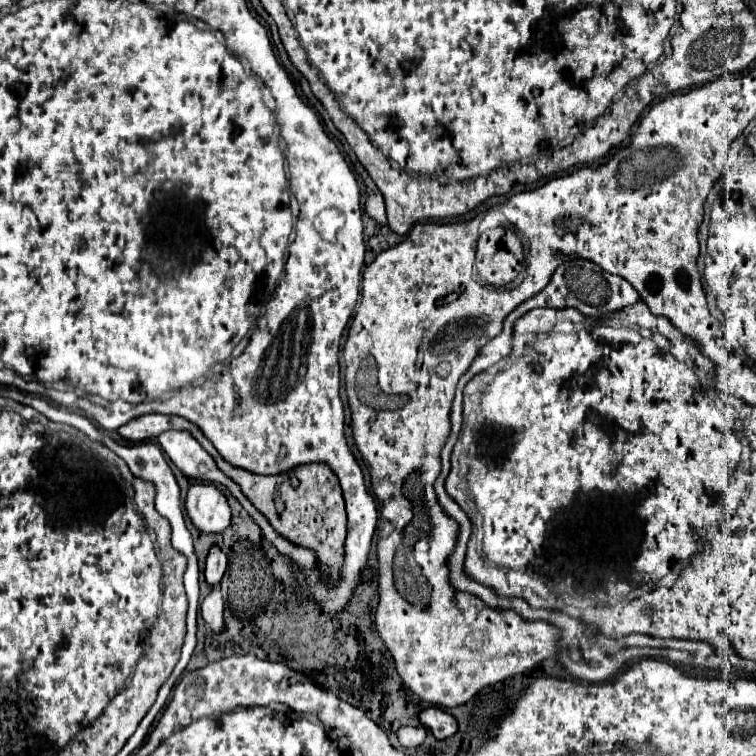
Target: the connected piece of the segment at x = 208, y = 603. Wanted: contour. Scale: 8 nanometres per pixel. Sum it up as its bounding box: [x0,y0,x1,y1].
[201,588,225,632]

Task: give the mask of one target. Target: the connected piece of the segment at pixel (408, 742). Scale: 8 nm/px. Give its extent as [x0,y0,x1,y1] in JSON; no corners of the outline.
[397,726,427,748]

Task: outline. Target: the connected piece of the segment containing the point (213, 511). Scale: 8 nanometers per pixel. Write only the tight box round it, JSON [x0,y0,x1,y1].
[185,484,231,532]

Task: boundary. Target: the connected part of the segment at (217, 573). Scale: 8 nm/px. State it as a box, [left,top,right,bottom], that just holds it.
[205,546,227,584]

